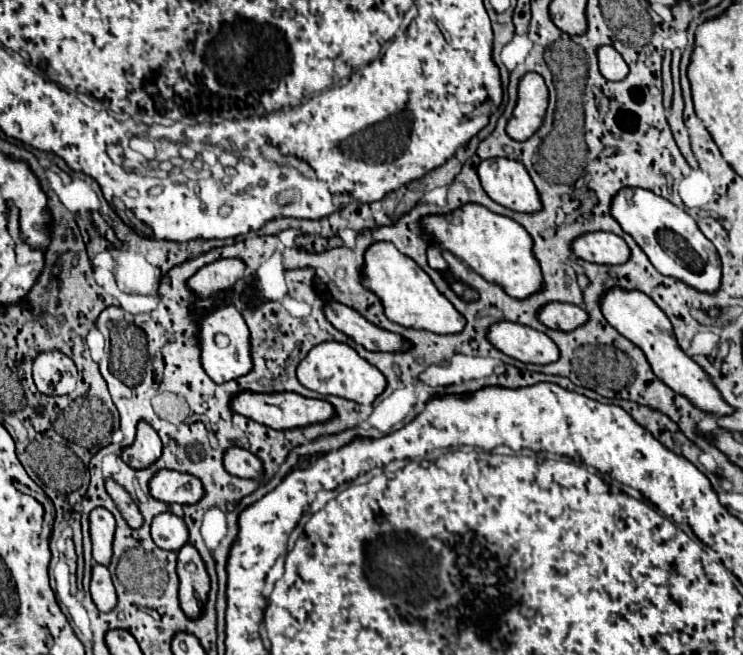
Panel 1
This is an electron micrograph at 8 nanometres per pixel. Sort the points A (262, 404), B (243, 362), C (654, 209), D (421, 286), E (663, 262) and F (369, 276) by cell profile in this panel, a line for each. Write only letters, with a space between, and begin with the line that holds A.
A
B
C E
D F

